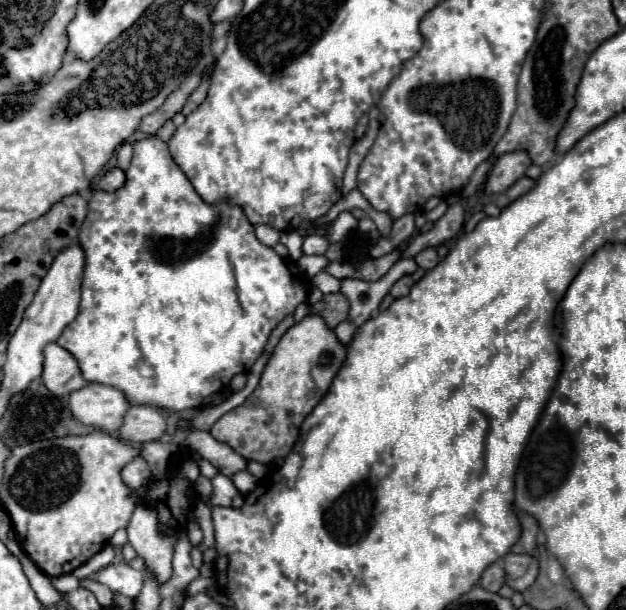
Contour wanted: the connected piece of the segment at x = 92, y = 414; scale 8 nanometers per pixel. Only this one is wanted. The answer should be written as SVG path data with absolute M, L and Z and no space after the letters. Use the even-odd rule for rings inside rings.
M88 384L70 394L72 414L86 426L116 434L130 408L128 398L112 386Z

